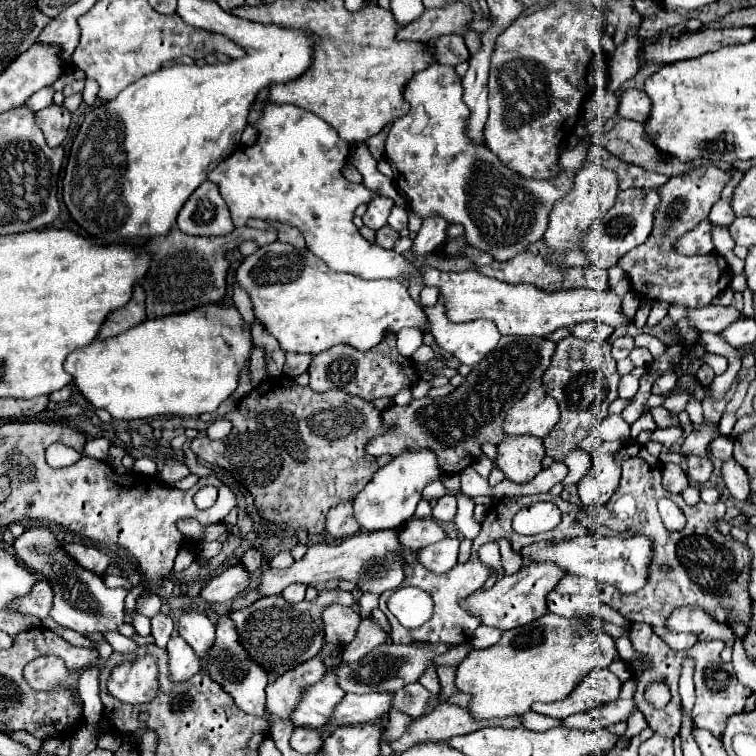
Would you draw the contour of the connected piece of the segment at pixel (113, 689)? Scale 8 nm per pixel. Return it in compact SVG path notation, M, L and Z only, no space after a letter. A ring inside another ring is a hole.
M144 656L142 660L126 662L114 668L108 678L108 690L112 696L126 704L150 702L158 690L156 674L158 670L154 658Z

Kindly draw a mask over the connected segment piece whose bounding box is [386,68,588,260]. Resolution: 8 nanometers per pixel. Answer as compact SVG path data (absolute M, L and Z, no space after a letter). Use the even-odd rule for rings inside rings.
M426 68L408 82L404 90L404 98L410 102L408 116L396 120L390 128L386 140L386 160L394 170L394 184L410 198L408 206L416 210L422 218L430 214L440 214L442 218L462 224L466 240L470 246L490 252L496 260L510 260L518 252L524 252L530 242L536 242L544 236L548 226L548 214L558 198L562 198L572 188L572 176L578 172L580 164L586 158L588 144L574 146L562 152L560 164L564 172L554 180L526 180L504 168L496 154L492 154L486 146L472 146L464 136L464 124L468 118L468 106L462 102L462 84L456 76L454 68Z

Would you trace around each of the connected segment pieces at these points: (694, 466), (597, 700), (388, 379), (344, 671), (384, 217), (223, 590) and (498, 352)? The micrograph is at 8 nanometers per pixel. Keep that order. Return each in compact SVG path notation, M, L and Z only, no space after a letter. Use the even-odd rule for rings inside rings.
M688 456L688 470L686 472L688 472L688 478L700 486L700 484L708 482L708 478L712 474L712 462L706 458Z
M592 670L584 680L576 686L576 690L560 700L550 704L534 704L532 710L552 718L568 718L572 714L580 714L584 710L592 710L596 706L608 704L620 698L622 680L614 676L610 670Z
M388 334L378 346L368 352L354 350L352 346L340 344L330 350L324 350L312 358L310 364L310 388L316 392L328 392L336 386L346 394L360 396L368 402L378 398L394 398L402 388L412 388L418 380L418 366L412 358L404 358L396 348L396 336Z
M382 644L370 654L366 654L360 662L346 664L340 662L336 666L336 676L338 676L338 686L344 692L354 692L354 694L366 694L366 692L396 692L404 688L406 684L418 682L420 674L426 670L426 666L432 662L434 654L446 652L450 646L446 644L436 644L430 648L418 648L414 644Z
M376 196L376 198L372 198L372 202L368 202L368 210L366 210L366 214L364 214L362 220L364 220L364 224L368 228L378 230L378 228L386 226L392 208L394 208L394 202L390 198Z
M236 564L224 570L220 576L212 578L208 586L202 588L200 594L206 602L214 604L214 602L226 602L236 598L238 594L246 592L248 586L250 586L250 572L242 564Z
M508 338L500 340L496 350L488 354L478 366L470 370L464 384L444 398L420 398L406 406L392 406L382 412L384 424L396 426L394 432L386 432L374 438L366 452L372 456L400 456L410 448L428 448L438 458L438 470L442 474L460 474L472 464L472 458L480 458L482 442L500 442L502 424L508 408L518 402L528 388L542 378L550 366L554 354L554 342L548 338Z

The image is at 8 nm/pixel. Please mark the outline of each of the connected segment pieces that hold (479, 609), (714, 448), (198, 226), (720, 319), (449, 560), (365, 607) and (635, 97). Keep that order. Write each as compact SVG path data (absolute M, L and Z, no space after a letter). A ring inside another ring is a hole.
M532 562L532 566L522 566L512 576L502 576L490 590L478 590L470 598L462 602L462 606L480 616L482 624L500 628L500 630L512 630L518 626L524 626L548 612L546 596L558 586L558 578L564 578L566 574L560 574L556 566L548 566L548 562Z
M714 438L710 442L710 454L718 460L730 460L734 448L734 438Z
M204 182L204 186L188 198L178 214L176 226L192 236L222 236L232 232L230 210L214 182Z
M704 306L704 308L698 308L698 310L690 310L686 318L700 332L718 334L726 328L726 324L738 322L740 318L746 318L746 316L734 306Z
M446 538L442 542L430 544L418 552L418 562L422 562L422 566L436 574L448 572L456 564L458 546L460 546L458 538Z
M366 592L366 594L360 598L359 606L360 617L363 620L364 618L369 617L368 614L371 614L372 610L378 606L378 596L376 596L376 594L370 594L370 592Z
M628 88L628 90L624 90L622 100L618 104L618 114L622 118L630 118L630 120L644 124L644 122L648 122L650 106L652 106L652 102L650 102L650 98L646 96L644 90Z

